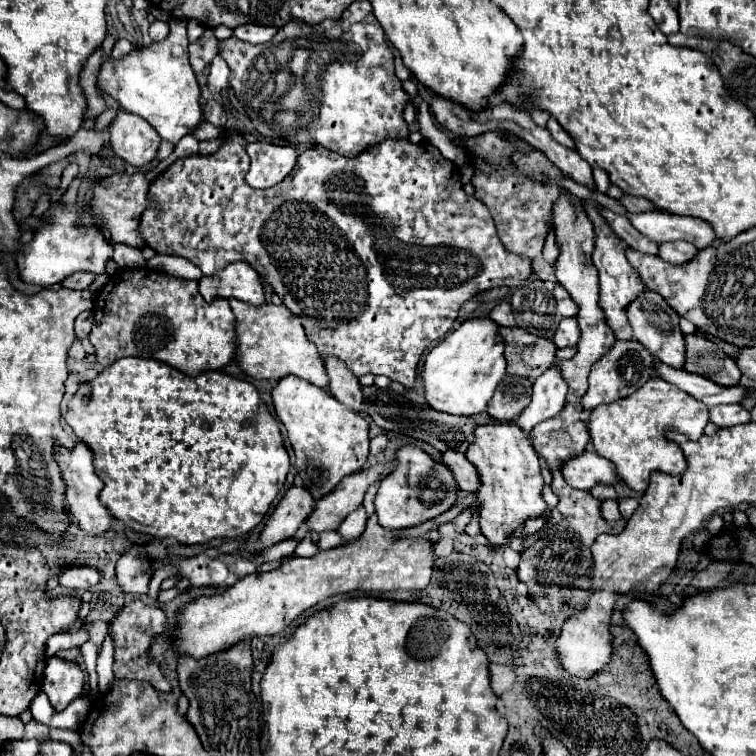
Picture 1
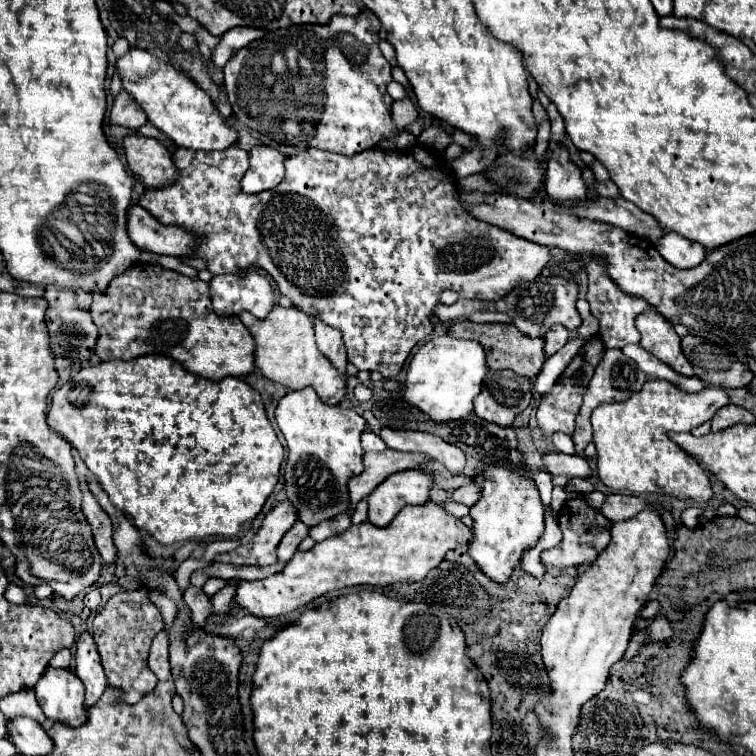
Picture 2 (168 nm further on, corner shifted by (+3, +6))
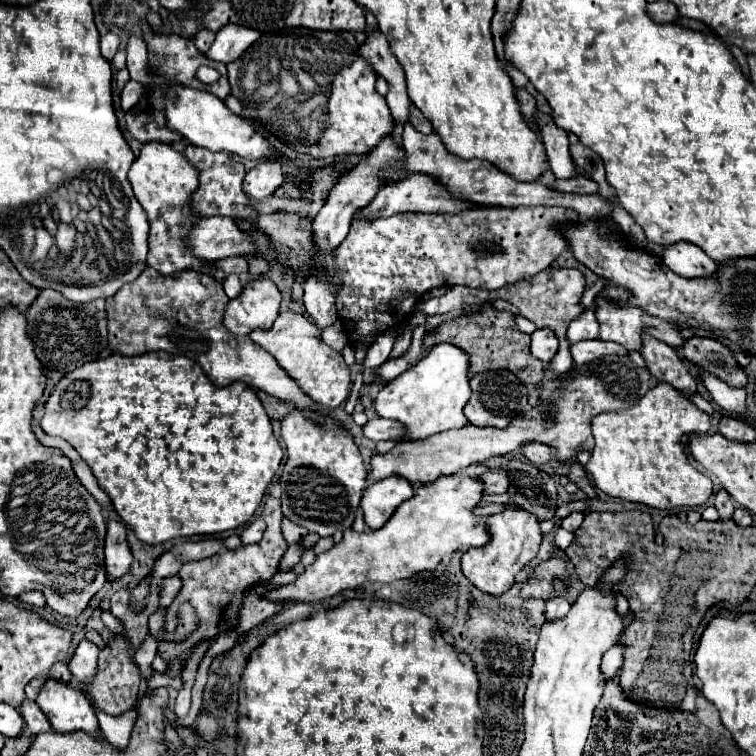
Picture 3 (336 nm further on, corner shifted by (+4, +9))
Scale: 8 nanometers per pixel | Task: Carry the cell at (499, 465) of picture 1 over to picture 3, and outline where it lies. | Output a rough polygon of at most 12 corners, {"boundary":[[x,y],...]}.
{"boundary":[[514,504],[488,514],[488,544],[462,554],[462,572],[500,596],[536,558],[540,520]]}

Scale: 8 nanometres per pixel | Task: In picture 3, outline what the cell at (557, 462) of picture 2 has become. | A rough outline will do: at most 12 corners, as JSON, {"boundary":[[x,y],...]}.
{"boundary":[[530,442],[522,454],[542,468],[554,460],[552,448]]}

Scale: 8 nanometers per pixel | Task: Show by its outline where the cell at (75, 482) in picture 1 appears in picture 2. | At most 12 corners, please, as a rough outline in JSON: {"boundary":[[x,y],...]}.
{"boundary":[[85,481],[83,513],[93,529],[103,563],[117,561],[113,523]]}

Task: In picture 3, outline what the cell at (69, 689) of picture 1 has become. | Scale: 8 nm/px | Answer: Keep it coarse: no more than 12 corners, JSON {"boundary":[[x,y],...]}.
{"boundary":[[48,678],[36,698],[58,732],[98,734],[90,700]]}

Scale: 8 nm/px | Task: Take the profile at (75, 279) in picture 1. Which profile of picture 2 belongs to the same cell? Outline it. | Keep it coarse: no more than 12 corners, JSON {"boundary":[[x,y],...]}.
{"boundary":[[45,287],[51,353],[87,363],[91,293]]}

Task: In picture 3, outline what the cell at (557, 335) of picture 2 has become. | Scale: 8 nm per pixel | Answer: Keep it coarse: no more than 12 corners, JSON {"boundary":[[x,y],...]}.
{"boundary":[[550,328],[532,334],[532,354],[550,362],[558,350],[558,336]]}

